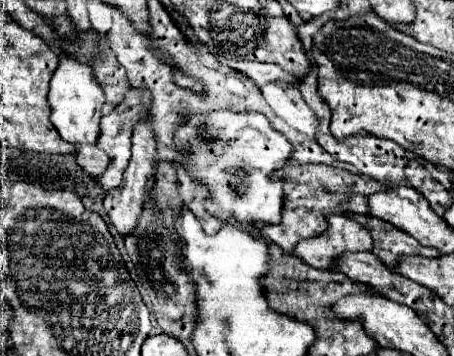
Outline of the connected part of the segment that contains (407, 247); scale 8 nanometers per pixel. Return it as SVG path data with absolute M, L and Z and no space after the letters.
M348 215L356 221L362 223L362 227L366 227L372 235L374 247L372 253L388 267L392 269L396 263L394 259L402 257L402 255L422 255L422 257L438 257L436 249L430 247L422 247L420 243L416 243L416 239L412 239L410 235L404 235L404 231L392 227L390 223L384 223L382 219L376 217L358 217L358 215Z

